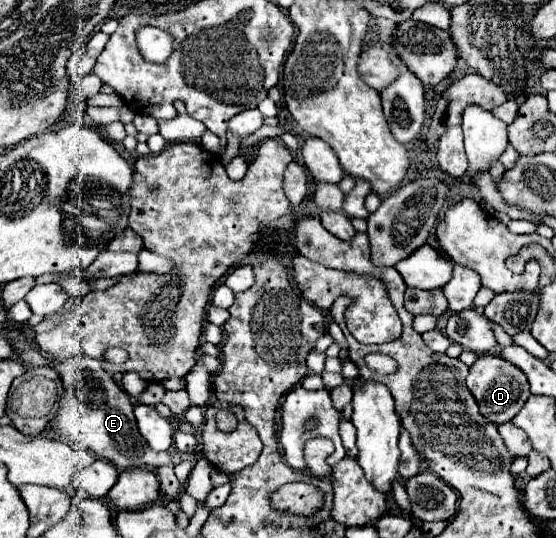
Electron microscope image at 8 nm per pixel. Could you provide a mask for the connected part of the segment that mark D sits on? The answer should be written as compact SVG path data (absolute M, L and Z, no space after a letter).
M480 355L476 359L476 363L470 367L470 373L466 377L466 385L472 391L472 395L476 397L480 413L488 421L498 423L498 425L512 421L512 417L522 409L522 405L526 403L526 399L530 395L528 379L522 373L522 369L518 369L510 361L504 361L500 355Z

